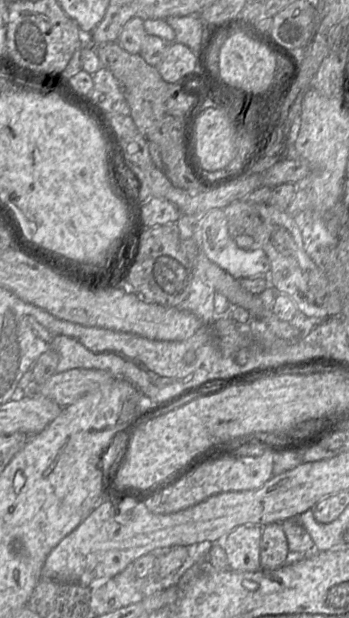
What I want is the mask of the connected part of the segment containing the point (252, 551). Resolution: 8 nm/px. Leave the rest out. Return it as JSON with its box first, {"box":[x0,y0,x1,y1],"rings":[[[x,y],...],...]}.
{"box":[223,525,263,572],"rings":[[[240,525],[223,540],[223,549],[229,568],[235,571],[254,572],[260,566],[260,542],[263,525]]]}

